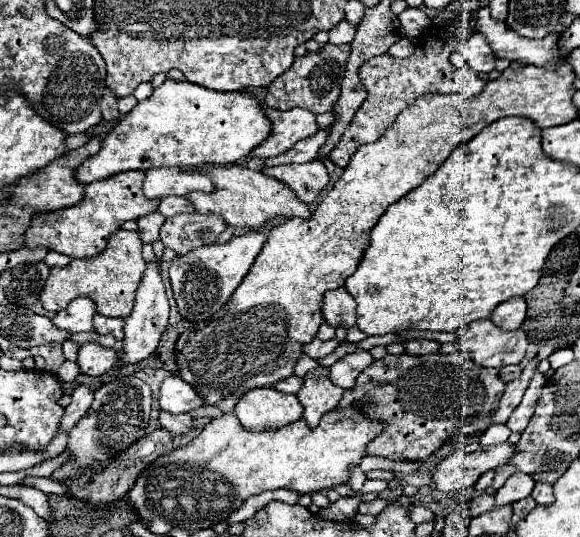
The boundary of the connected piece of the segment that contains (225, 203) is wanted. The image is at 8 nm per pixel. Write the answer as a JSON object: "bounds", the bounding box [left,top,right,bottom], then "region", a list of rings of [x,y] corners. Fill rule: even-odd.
{"bounds":[188,164,310,228],"region":[[[202,164],[194,170],[210,176],[214,184],[214,190],[210,194],[206,192],[188,194],[188,200],[194,204],[194,210],[200,214],[220,214],[230,226],[236,226],[236,228],[260,228],[266,220],[274,216],[310,218],[308,206],[294,194],[294,190],[290,190],[290,186],[262,172],[250,170],[242,164],[226,164],[226,166]]]}

